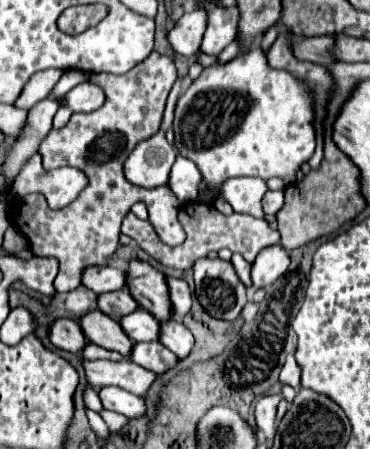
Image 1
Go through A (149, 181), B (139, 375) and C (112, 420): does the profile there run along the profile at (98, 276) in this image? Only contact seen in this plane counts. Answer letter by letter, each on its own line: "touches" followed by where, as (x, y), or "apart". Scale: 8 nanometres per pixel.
A: apart
B: apart
C: apart

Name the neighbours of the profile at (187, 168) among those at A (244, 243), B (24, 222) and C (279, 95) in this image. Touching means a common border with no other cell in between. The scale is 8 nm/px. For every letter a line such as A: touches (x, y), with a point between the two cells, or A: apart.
A: touches (189, 203)
B: touches (174, 193)
C: touches (195, 166)

